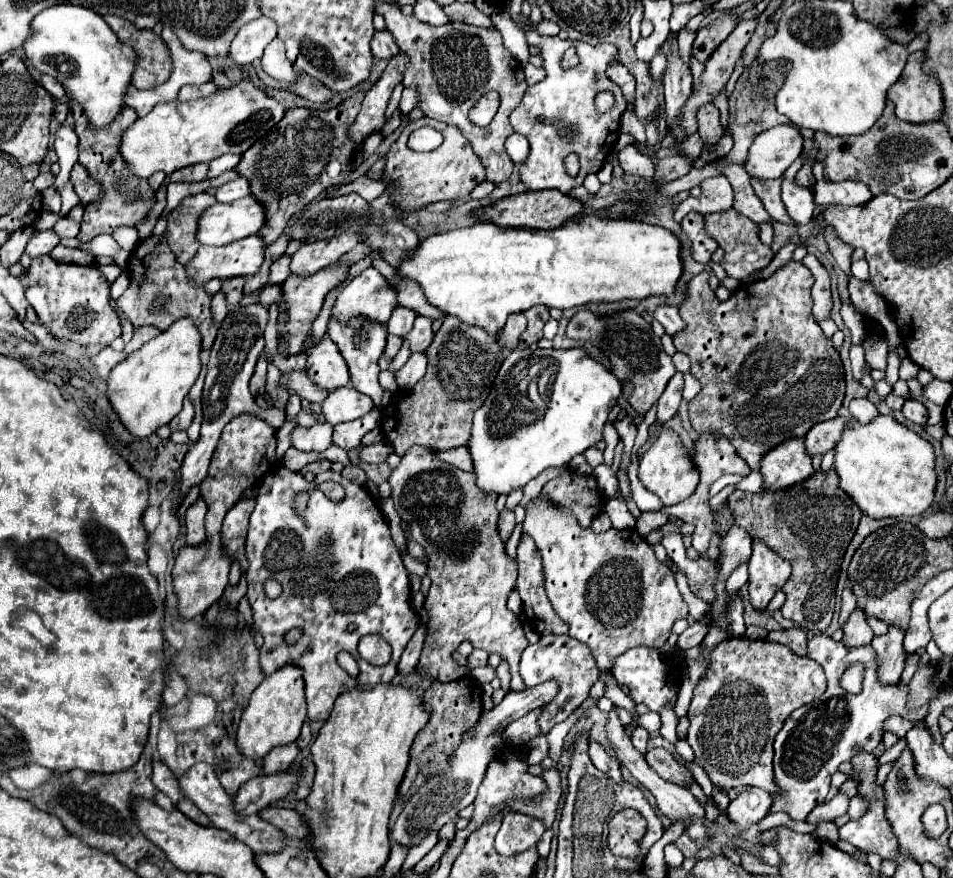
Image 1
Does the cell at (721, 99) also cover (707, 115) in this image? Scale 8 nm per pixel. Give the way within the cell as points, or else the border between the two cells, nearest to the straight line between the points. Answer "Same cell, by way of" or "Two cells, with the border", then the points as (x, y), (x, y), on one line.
Two cells, with the border (713, 102), (715, 104), (715, 107), (717, 107), (717, 109), (719, 110), (720, 121), (721, 124), (725, 127), (726, 133)

